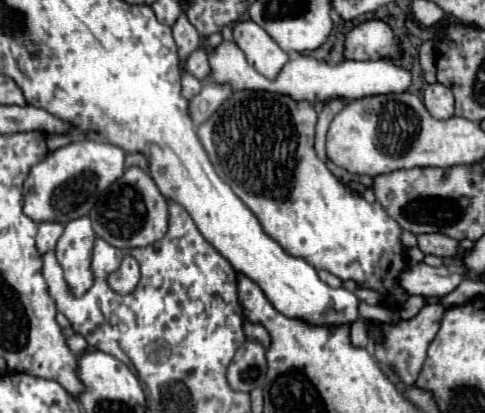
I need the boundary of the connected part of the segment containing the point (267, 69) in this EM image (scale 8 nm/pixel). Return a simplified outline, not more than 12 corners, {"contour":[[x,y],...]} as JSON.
{"contour":[[254,21],[232,27],[250,65],[274,79],[288,53]]}

